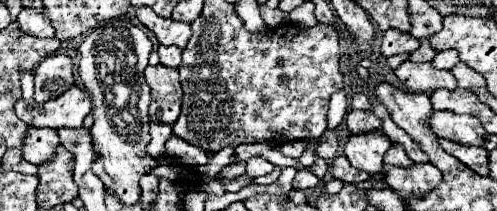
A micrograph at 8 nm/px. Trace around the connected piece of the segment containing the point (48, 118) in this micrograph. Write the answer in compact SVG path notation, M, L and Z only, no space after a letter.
M72 87L58 99L36 103L20 99L16 103L16 115L30 127L60 129L60 127L80 127L84 117L92 111L90 97L84 89Z

